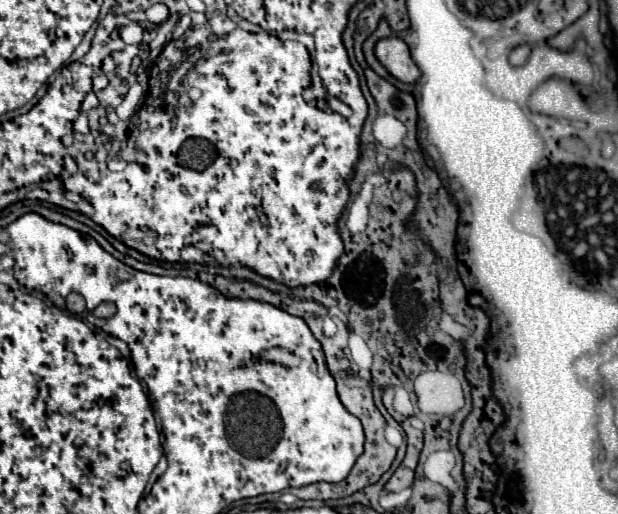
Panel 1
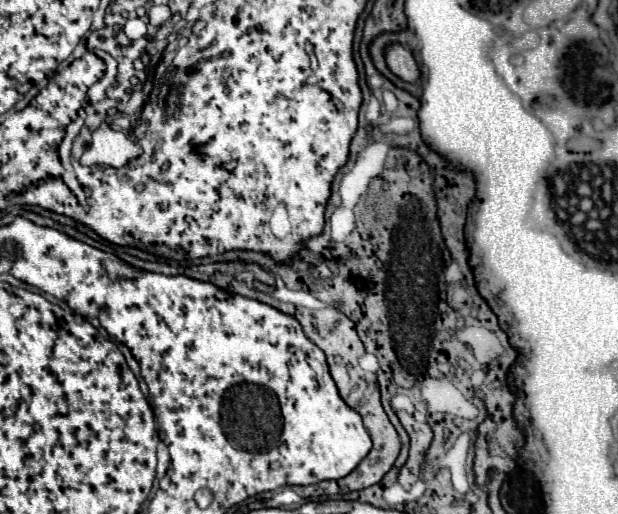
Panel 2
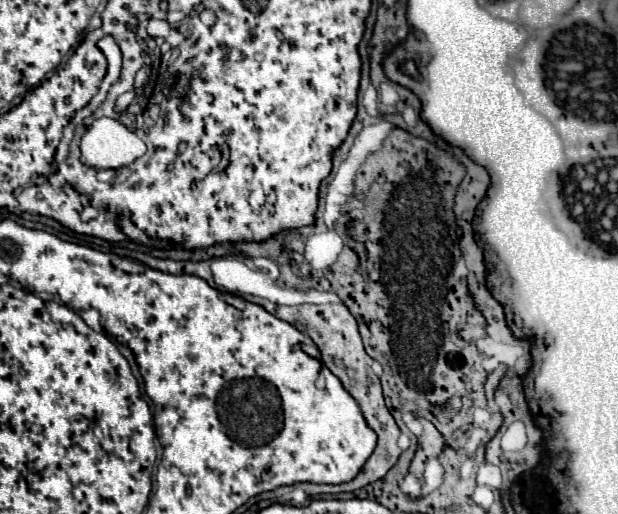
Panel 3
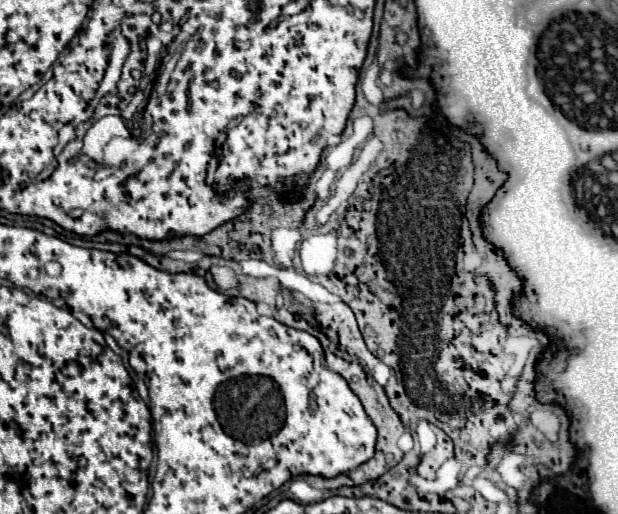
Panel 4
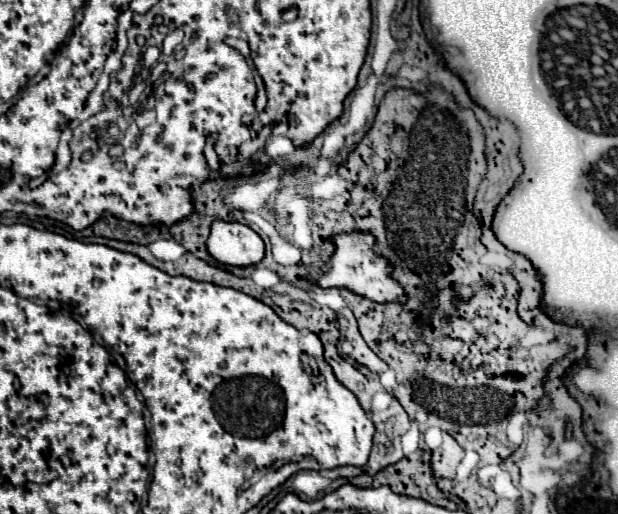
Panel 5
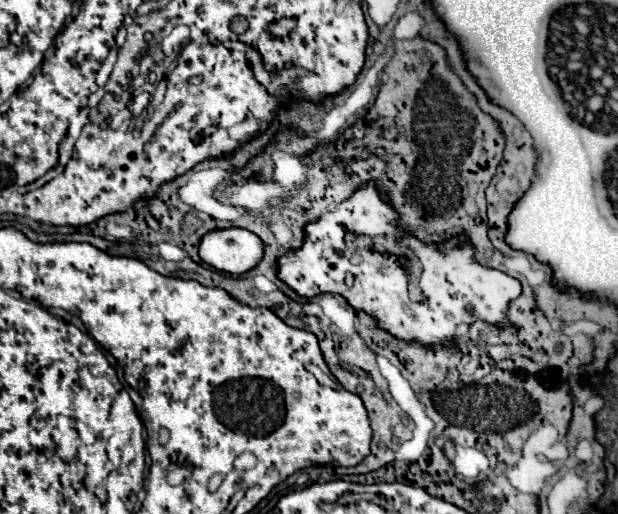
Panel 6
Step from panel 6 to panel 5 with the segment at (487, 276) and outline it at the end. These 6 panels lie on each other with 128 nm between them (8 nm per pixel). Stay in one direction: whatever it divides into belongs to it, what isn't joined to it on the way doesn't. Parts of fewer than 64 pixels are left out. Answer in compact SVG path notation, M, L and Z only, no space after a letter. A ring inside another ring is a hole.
M350 232L350 234L338 234L332 240L336 244L336 252L332 256L332 260L328 262L326 270L322 272L322 278L318 280L318 286L322 288L330 288L330 286L338 286L338 288L348 288L364 298L370 298L374 302L406 302L406 294L402 290L402 286L386 276L392 272L392 268L388 264L384 264L384 258L376 256L374 248L374 238L370 234L360 234L360 232Z

